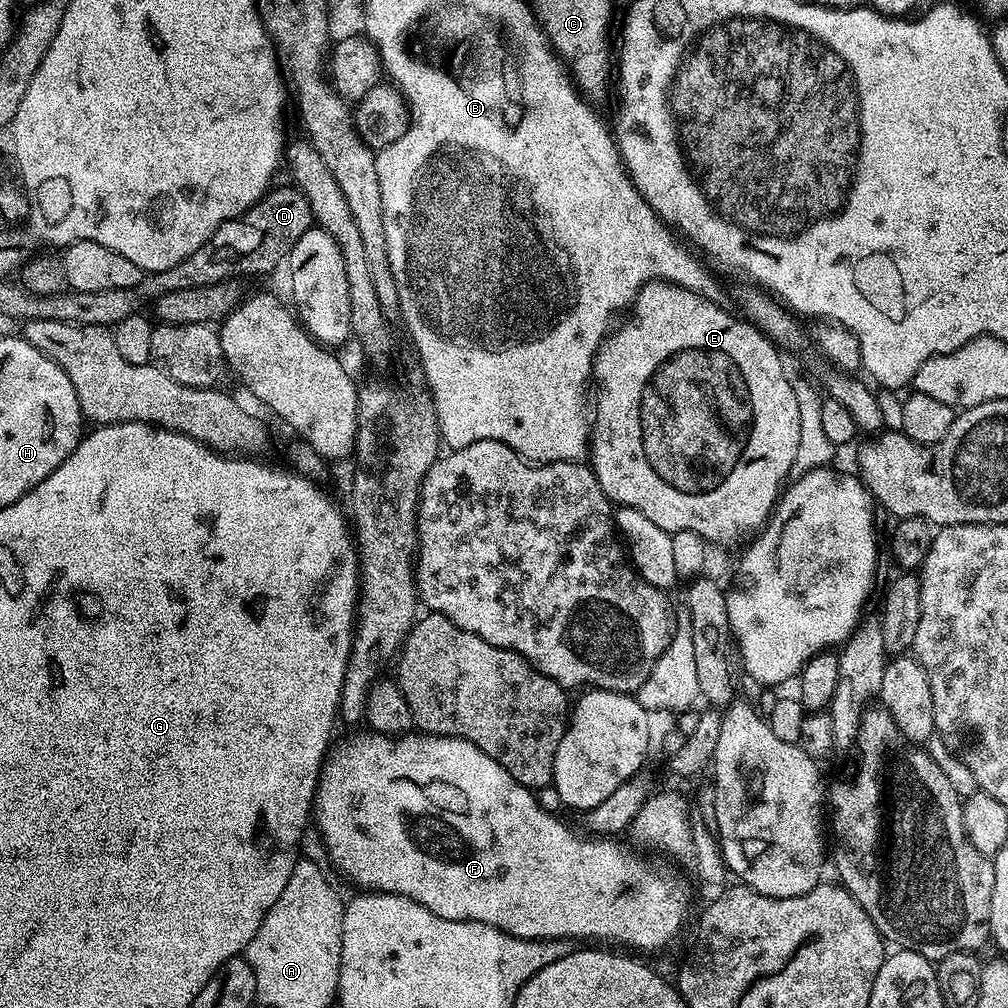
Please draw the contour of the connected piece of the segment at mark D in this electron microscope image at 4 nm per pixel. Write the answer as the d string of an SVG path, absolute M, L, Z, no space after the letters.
M290 184L275 188L266 192L263 199L249 208L244 218L223 223L210 240L194 250L189 257L178 262L177 266L164 271L145 273L142 281L134 286L136 296L141 296L145 302L154 302L174 290L217 284L222 280L240 278L236 276L252 276L256 272L274 269L278 262L295 251L298 239L315 223L309 202L299 188Z

